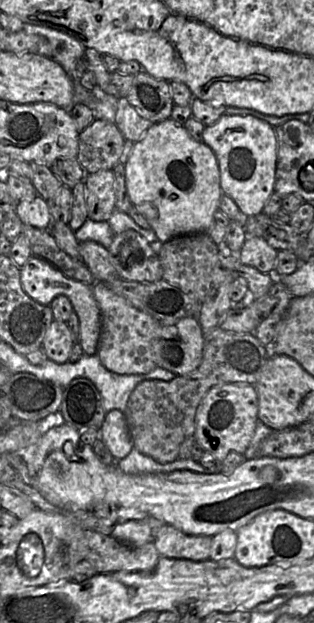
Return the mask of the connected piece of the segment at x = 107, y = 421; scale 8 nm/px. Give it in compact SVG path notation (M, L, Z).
M116 409L106 413L99 429L99 438L108 447L115 460L125 458L134 447L125 414Z

